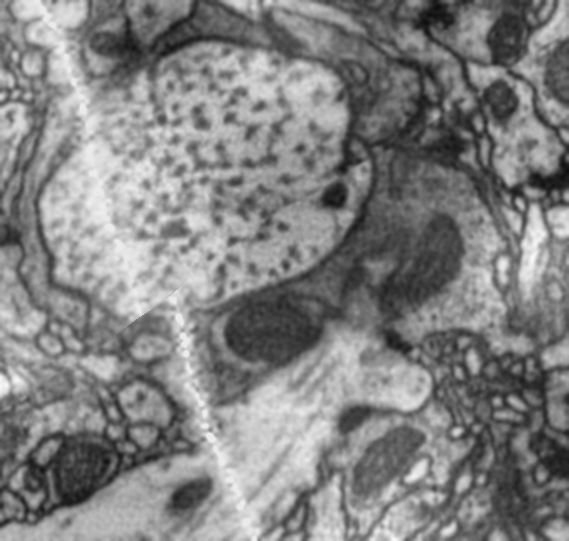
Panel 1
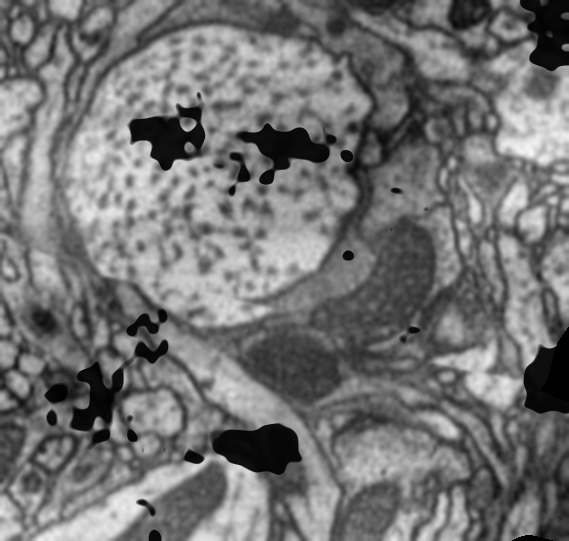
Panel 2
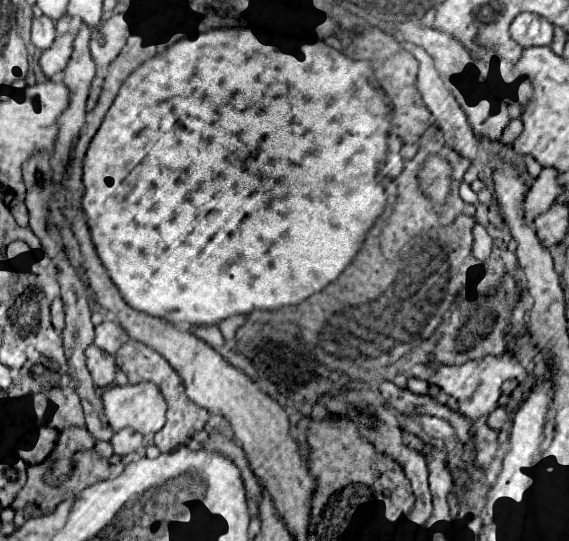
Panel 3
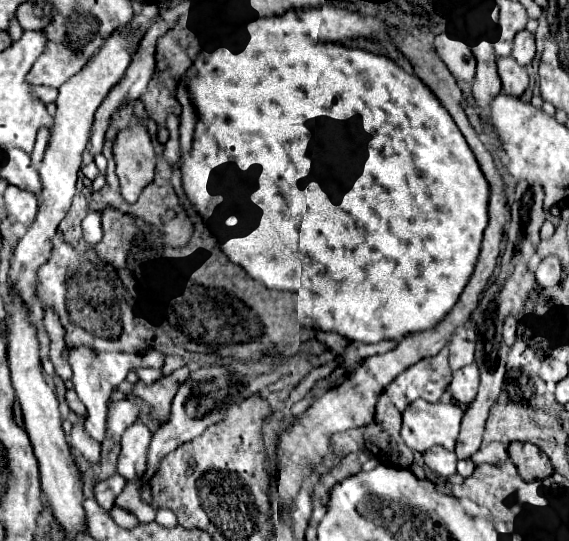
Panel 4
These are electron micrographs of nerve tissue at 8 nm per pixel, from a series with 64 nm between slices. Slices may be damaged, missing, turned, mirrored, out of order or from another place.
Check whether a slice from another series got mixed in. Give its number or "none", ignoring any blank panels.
none

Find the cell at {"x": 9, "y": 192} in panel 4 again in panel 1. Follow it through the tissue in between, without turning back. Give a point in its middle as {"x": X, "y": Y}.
{"x": 565, "y": 220}

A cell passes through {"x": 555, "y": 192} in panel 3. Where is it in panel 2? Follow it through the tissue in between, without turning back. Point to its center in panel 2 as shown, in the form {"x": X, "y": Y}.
{"x": 518, "y": 197}

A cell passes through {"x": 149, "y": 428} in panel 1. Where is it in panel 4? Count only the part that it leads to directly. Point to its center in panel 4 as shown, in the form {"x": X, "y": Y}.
{"x": 440, "y": 462}

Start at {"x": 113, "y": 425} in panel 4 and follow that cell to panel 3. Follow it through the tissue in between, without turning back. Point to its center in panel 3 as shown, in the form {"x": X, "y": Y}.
{"x": 442, "y": 430}

